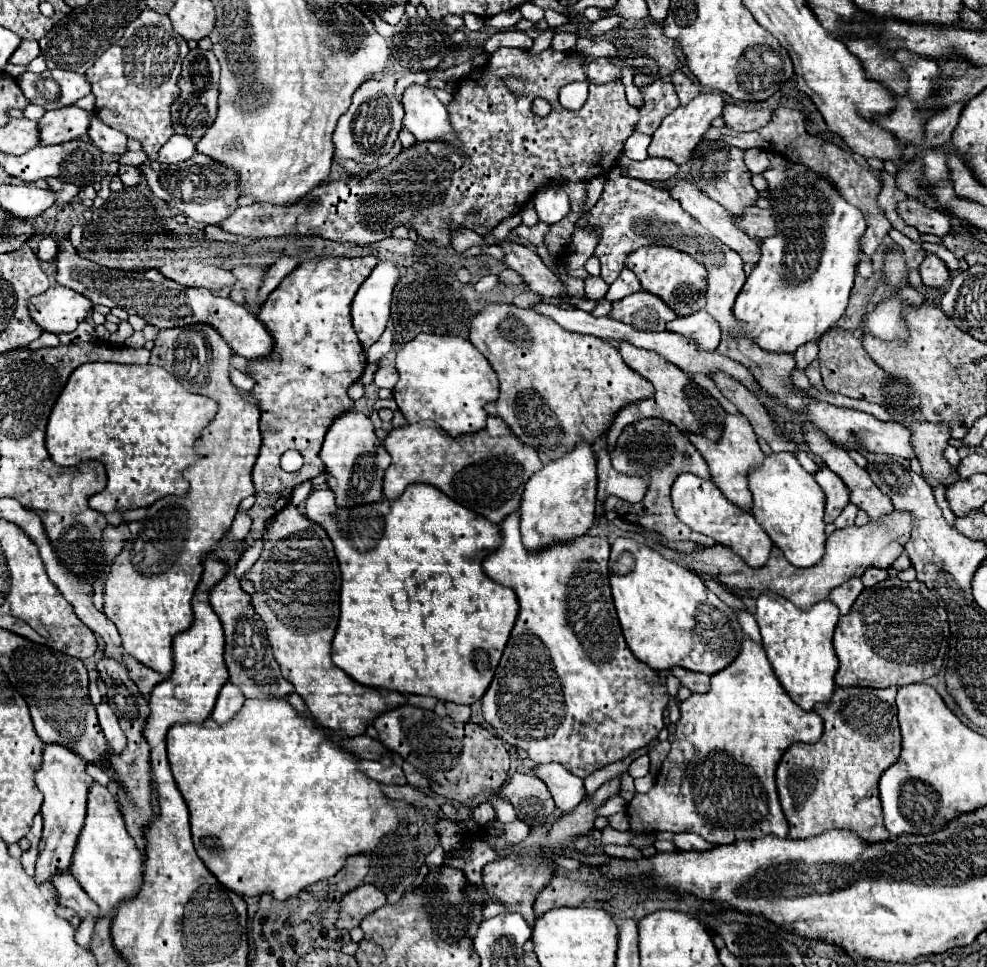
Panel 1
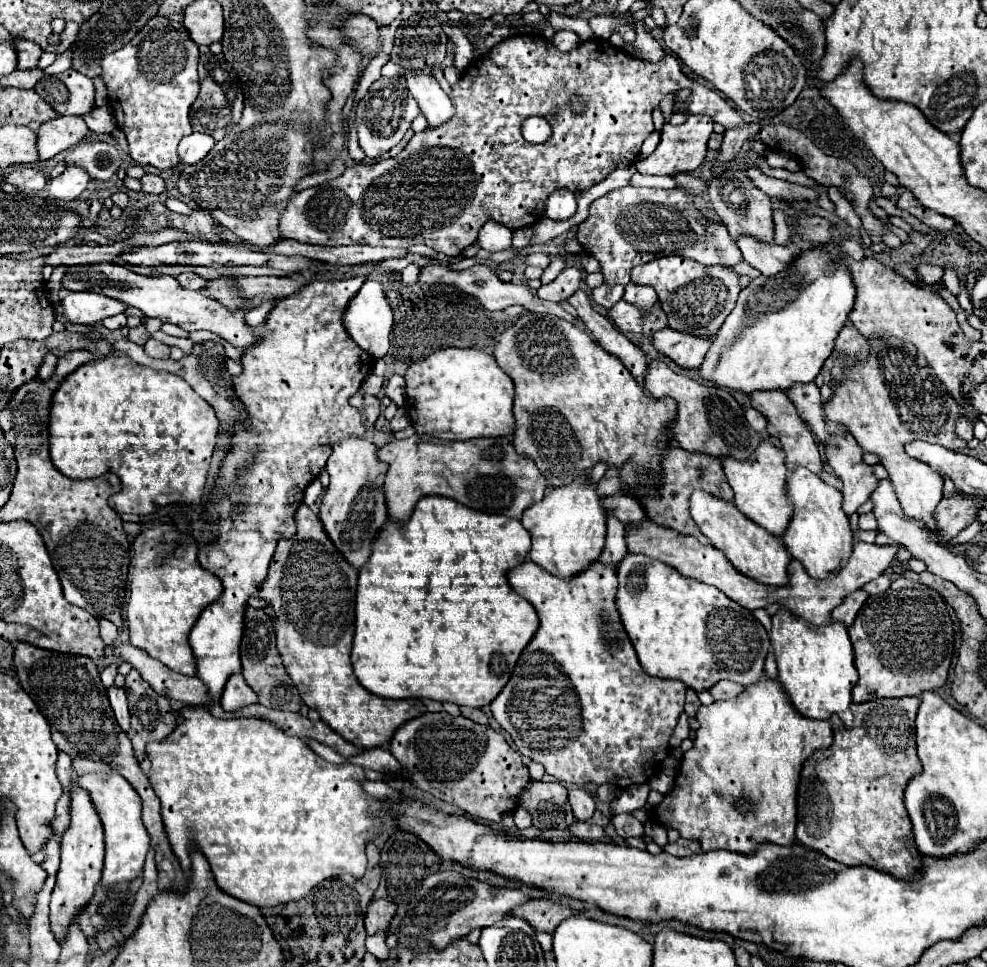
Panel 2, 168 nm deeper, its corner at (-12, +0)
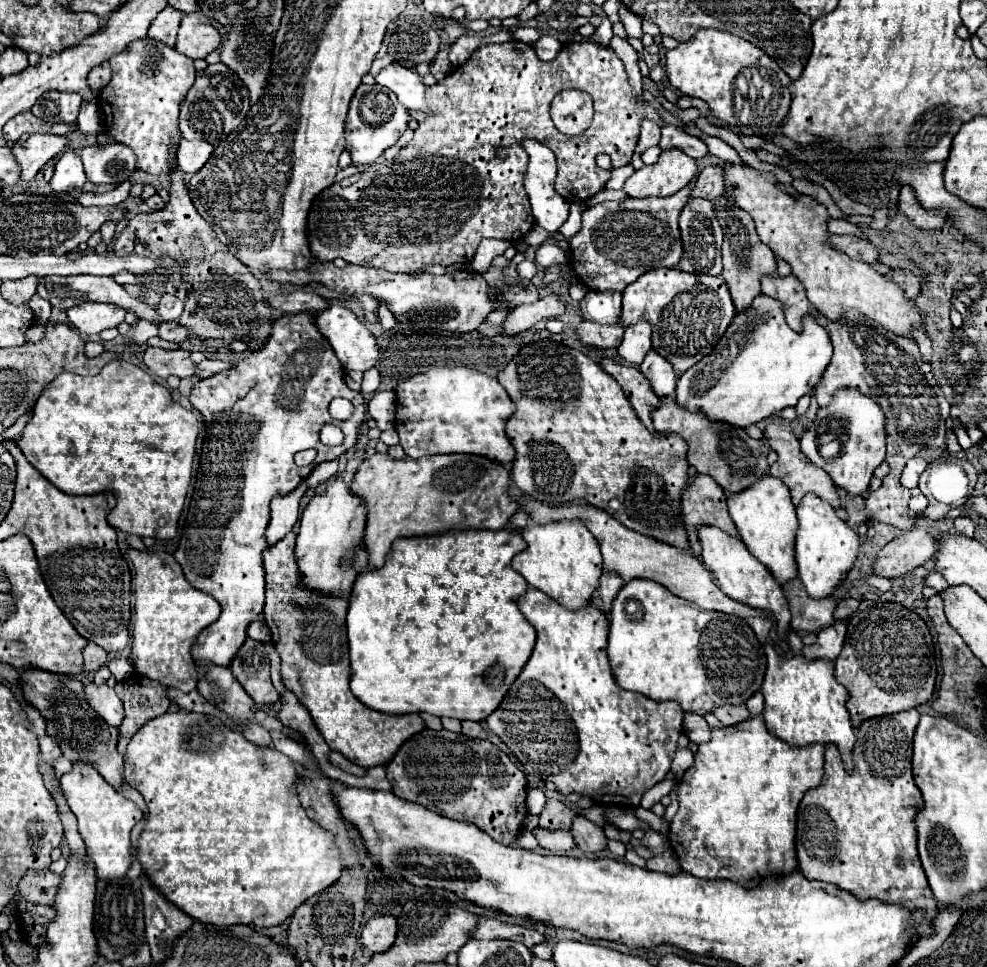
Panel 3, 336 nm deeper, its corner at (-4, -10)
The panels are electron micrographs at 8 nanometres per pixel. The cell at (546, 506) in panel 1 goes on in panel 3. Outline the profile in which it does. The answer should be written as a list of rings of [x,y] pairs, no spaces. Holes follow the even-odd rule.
[[[582,520],[530,524],[522,530],[522,538],[528,548],[514,556],[512,566],[516,572],[520,572],[530,586],[542,590],[558,604],[570,610],[582,608],[592,598],[594,588],[598,586],[598,576],[602,574],[602,554],[586,524]]]

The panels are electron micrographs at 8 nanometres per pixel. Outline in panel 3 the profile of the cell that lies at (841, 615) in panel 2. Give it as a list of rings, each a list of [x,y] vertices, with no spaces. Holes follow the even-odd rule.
[[[836,620],[832,626],[818,632],[818,640],[814,646],[804,648],[806,658],[830,658],[834,660],[844,644],[846,636],[846,620]]]

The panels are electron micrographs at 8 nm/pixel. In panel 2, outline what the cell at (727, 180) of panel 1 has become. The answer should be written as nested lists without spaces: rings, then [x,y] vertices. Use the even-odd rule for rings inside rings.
[[[734,162],[726,170],[718,174],[718,178],[710,180],[708,196],[712,202],[712,208],[728,228],[730,236],[734,242],[742,238],[742,234],[750,234],[752,238],[758,238],[762,242],[774,242],[774,222],[772,222],[772,200],[768,194],[758,190],[752,180],[746,178],[744,174],[746,164],[744,162]]]

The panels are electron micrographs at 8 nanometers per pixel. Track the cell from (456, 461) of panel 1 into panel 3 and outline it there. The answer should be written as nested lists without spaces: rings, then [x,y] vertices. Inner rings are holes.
[[[388,454],[366,458],[352,480],[352,492],[358,492],[368,506],[366,548],[370,548],[370,568],[384,564],[390,546],[400,536],[434,534],[444,530],[500,530],[520,510],[520,504],[508,494],[510,472],[504,464],[476,454],[434,454],[418,460],[394,460]]]

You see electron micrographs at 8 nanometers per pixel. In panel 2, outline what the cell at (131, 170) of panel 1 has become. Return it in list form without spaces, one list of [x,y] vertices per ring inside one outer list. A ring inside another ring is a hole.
[[[146,174],[142,178],[142,190],[148,192],[148,194],[162,194],[166,190],[166,184],[160,176],[154,176],[154,174]]]

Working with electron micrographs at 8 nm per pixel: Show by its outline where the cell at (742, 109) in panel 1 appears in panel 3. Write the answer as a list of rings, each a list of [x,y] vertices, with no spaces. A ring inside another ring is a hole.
[[[720,164],[704,166],[704,170],[698,174],[692,198],[714,200],[720,194],[724,194],[724,168],[720,168]]]

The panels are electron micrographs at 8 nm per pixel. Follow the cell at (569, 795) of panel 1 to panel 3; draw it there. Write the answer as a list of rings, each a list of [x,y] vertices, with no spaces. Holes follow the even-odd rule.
[[[574,816],[572,820],[572,828],[570,828],[576,846],[584,852],[598,852],[602,848],[606,848],[606,836],[604,830],[598,828],[596,824],[592,824],[588,818],[584,816]]]

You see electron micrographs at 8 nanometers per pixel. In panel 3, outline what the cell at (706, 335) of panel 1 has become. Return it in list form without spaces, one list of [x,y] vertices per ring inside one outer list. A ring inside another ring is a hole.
[[[654,348],[646,354],[644,362],[640,364],[640,370],[650,380],[650,386],[656,396],[660,396],[660,398],[674,396],[678,374],[674,372],[672,364],[664,356],[660,356]]]

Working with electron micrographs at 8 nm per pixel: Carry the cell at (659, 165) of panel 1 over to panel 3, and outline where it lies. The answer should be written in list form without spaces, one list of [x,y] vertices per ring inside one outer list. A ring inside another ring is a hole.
[[[690,198],[686,204],[686,210],[680,214],[680,232],[686,248],[686,256],[682,258],[682,264],[678,264],[684,272],[694,274],[710,274],[720,276],[722,274],[722,228],[714,216],[712,202],[704,198]]]

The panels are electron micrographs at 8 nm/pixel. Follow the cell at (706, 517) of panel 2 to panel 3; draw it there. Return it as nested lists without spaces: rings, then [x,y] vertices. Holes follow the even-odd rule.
[[[706,524],[698,526],[698,538],[702,544],[702,562],[712,572],[712,576],[716,578],[722,592],[730,594],[734,600],[738,600],[742,604],[762,608],[762,610],[770,610],[778,620],[778,634],[784,636],[784,632],[790,628],[788,600],[782,592],[782,586],[770,574],[770,570],[758,558],[754,558],[748,552],[746,544],[740,538],[726,534],[716,526],[706,526]]]

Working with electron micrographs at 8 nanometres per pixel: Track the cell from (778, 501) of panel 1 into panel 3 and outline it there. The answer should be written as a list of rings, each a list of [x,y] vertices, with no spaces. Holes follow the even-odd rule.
[[[806,494],[802,502],[796,506],[798,516],[798,532],[796,532],[796,566],[798,578],[802,580],[810,598],[826,598],[836,586],[848,576],[854,566],[860,538],[858,534],[836,516],[834,508],[818,498],[816,494]]]

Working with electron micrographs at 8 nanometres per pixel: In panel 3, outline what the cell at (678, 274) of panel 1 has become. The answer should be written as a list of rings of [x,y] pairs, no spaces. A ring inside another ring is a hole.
[[[656,268],[642,274],[636,282],[628,284],[622,292],[622,326],[638,320],[650,320],[652,346],[674,364],[678,374],[684,374],[702,356],[714,350],[714,344],[722,338],[736,308],[728,286],[722,276],[690,274],[676,268]]]

